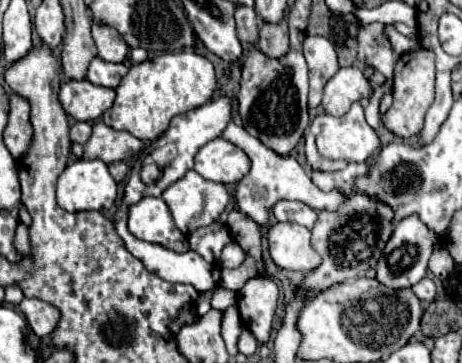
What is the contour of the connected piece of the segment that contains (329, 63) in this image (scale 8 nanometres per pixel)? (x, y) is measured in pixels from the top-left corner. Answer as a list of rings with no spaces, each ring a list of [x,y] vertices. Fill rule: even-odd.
[[[312,37],[304,39],[304,57],[310,69],[310,99],[308,105],[316,107],[322,101],[322,89],[326,81],[340,69],[336,49],[326,37]]]

